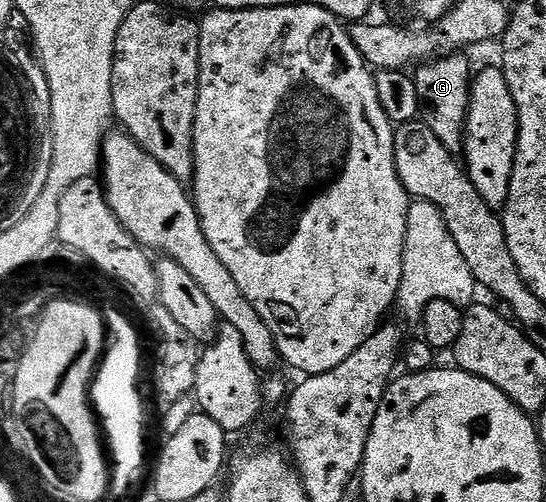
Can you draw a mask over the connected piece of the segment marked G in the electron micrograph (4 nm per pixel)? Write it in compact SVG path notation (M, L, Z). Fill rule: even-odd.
M450 54L437 60L426 61L414 69L413 79L419 103L418 119L445 146L445 150L459 154L463 151L463 137L466 135L467 106L471 97L473 67L466 55Z

